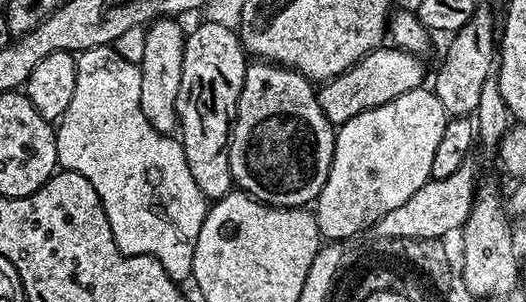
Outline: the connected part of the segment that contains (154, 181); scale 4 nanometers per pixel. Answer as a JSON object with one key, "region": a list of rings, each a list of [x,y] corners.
{"region":[[[113,45],[97,46],[81,51],[76,58],[76,88],[72,91],[72,100],[68,103],[68,108],[63,112],[62,117],[56,122],[56,156],[58,165],[63,170],[80,172],[92,188],[96,188],[96,196],[100,196],[100,204],[104,208],[104,216],[108,216],[108,228],[112,228],[112,236],[120,248],[120,252],[131,254],[132,256],[152,256],[164,264],[164,272],[179,284],[186,284],[191,281],[194,269],[192,260],[196,252],[196,236],[200,236],[200,224],[204,224],[204,216],[208,209],[208,199],[196,188],[196,180],[192,180],[192,172],[188,172],[188,164],[184,160],[181,141],[177,137],[158,134],[148,124],[144,117],[144,112],[140,112],[140,76],[142,67],[136,63],[129,63],[120,56]]]}

